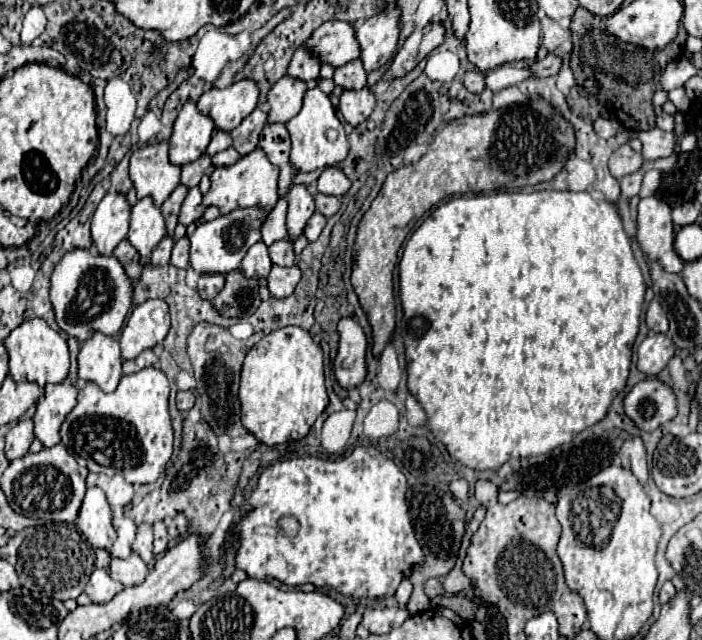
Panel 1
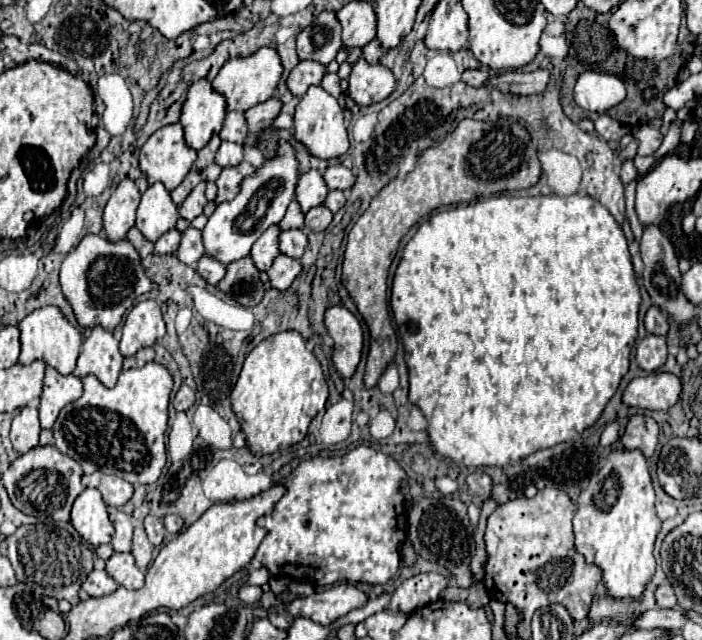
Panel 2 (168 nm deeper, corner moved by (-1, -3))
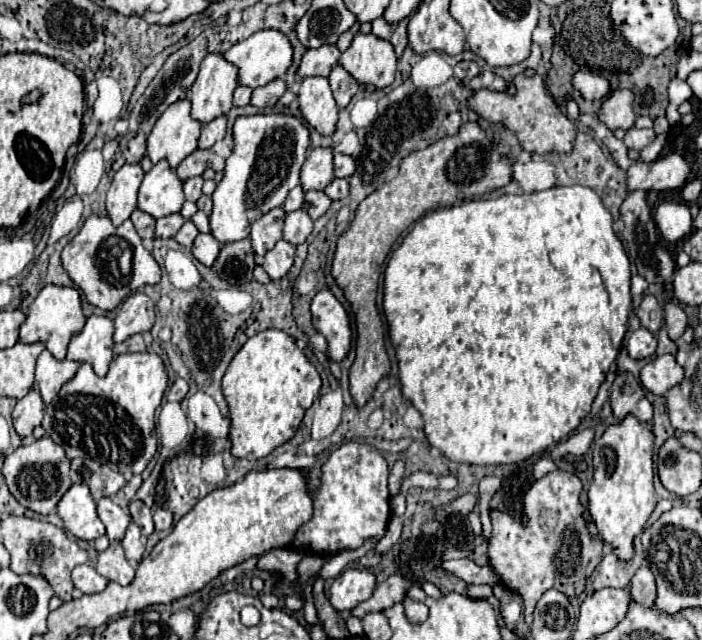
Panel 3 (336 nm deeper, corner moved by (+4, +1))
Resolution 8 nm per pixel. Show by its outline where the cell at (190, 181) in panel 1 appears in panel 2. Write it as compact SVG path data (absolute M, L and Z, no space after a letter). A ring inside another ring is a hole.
M216 134L216 136L208 142L208 146L204 146L204 150L198 152L198 158L196 158L196 164L194 164L194 166L196 166L198 170L204 170L208 164L212 164L218 146L220 146L220 136Z

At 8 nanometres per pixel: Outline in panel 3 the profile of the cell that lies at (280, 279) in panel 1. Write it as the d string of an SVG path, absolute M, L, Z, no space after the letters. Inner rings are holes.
M279 240L275 248L265 254L263 270L269 274L271 280L281 280L293 266L293 258L295 258L295 246L291 246L285 240Z

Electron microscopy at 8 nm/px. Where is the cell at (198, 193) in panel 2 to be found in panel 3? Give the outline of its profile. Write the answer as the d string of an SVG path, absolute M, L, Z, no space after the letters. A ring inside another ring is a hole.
M201 176L189 178L189 180L183 184L185 200L189 200L189 202L197 202L197 200L199 200L199 196L203 194L203 192L201 192L201 186L203 186L203 178L201 178Z

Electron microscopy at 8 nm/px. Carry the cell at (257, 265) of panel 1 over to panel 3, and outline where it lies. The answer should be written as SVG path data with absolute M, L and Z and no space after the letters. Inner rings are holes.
M279 206L279 208L267 212L263 218L259 218L251 226L251 246L257 256L265 256L265 252L273 250L273 246L281 240L283 220L285 220L285 212Z

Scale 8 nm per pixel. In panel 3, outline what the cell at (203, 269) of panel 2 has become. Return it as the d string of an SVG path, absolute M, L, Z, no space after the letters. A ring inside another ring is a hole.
M199 234L193 242L193 248L191 248L191 254L205 266L213 266L217 256L219 256L219 242L215 242L215 238L211 238L211 234Z

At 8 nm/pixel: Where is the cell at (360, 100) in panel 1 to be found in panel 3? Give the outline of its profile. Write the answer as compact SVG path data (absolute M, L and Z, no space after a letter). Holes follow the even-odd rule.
M357 32L353 44L341 54L339 66L343 66L359 84L383 90L395 80L397 58L389 40Z

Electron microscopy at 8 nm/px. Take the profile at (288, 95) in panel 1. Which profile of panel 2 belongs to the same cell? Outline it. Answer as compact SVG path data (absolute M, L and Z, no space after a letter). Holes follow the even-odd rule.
M302 60L288 76L288 88L294 96L302 98L312 84L320 84L326 74L326 66L312 60Z

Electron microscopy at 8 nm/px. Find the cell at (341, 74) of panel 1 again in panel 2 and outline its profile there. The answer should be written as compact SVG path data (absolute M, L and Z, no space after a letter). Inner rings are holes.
M372 40L372 42L368 42L368 46L364 46L362 48L362 56L368 60L368 62L378 62L378 56L384 56L386 54L386 50L380 46L380 42L376 42L376 40Z

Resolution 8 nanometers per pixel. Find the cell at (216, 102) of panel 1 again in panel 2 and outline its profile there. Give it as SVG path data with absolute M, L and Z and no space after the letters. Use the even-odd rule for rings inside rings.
M262 46L256 52L248 54L248 56L240 56L240 58L230 58L220 72L216 74L216 78L212 80L214 90L222 92L226 96L228 102L228 110L248 110L264 100L268 100L270 96L274 96L278 80L282 76L282 62L280 62L280 54L276 52L276 48L272 46Z

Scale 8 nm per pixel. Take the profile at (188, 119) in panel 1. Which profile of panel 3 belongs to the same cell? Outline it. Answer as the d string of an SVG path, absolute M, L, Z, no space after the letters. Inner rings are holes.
M207 54L201 62L197 80L191 86L191 118L207 124L225 110L231 110L235 82L235 66L231 66L221 54Z

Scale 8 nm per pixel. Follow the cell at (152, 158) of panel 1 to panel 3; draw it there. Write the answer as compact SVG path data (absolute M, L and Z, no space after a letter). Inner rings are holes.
M179 100L159 116L147 138L147 156L153 164L167 160L171 168L177 168L191 152L197 150L201 126L189 116L189 110L191 104L187 100Z

